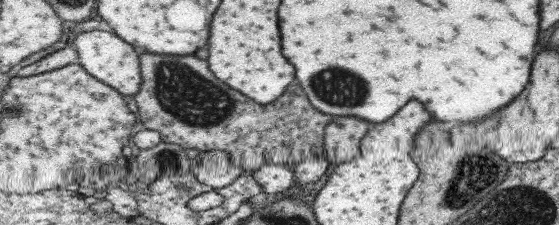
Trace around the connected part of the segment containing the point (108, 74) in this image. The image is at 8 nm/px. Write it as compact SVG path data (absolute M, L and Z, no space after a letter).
M101 30L81 31L73 39L73 47L79 54L79 63L91 75L103 80L103 83L110 84L123 95L135 96L141 91L143 83L141 49L137 51L134 45L127 43L121 37L117 37L115 33Z

